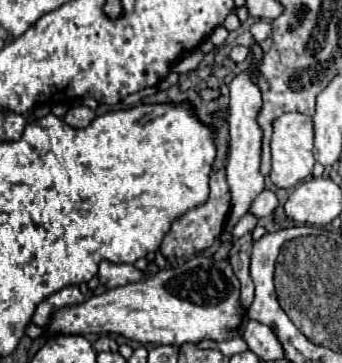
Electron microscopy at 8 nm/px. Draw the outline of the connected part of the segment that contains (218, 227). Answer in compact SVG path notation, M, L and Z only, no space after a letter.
M225 169L211 173L209 187L211 187L209 199L203 205L199 205L199 207L187 211L185 215L181 215L179 219L175 219L175 223L171 225L171 231L165 235L161 249L159 249L165 257L183 257L183 255L201 253L201 251L209 249L221 237L221 231L227 223L227 215L231 211L231 193L229 193L229 187L227 187Z

